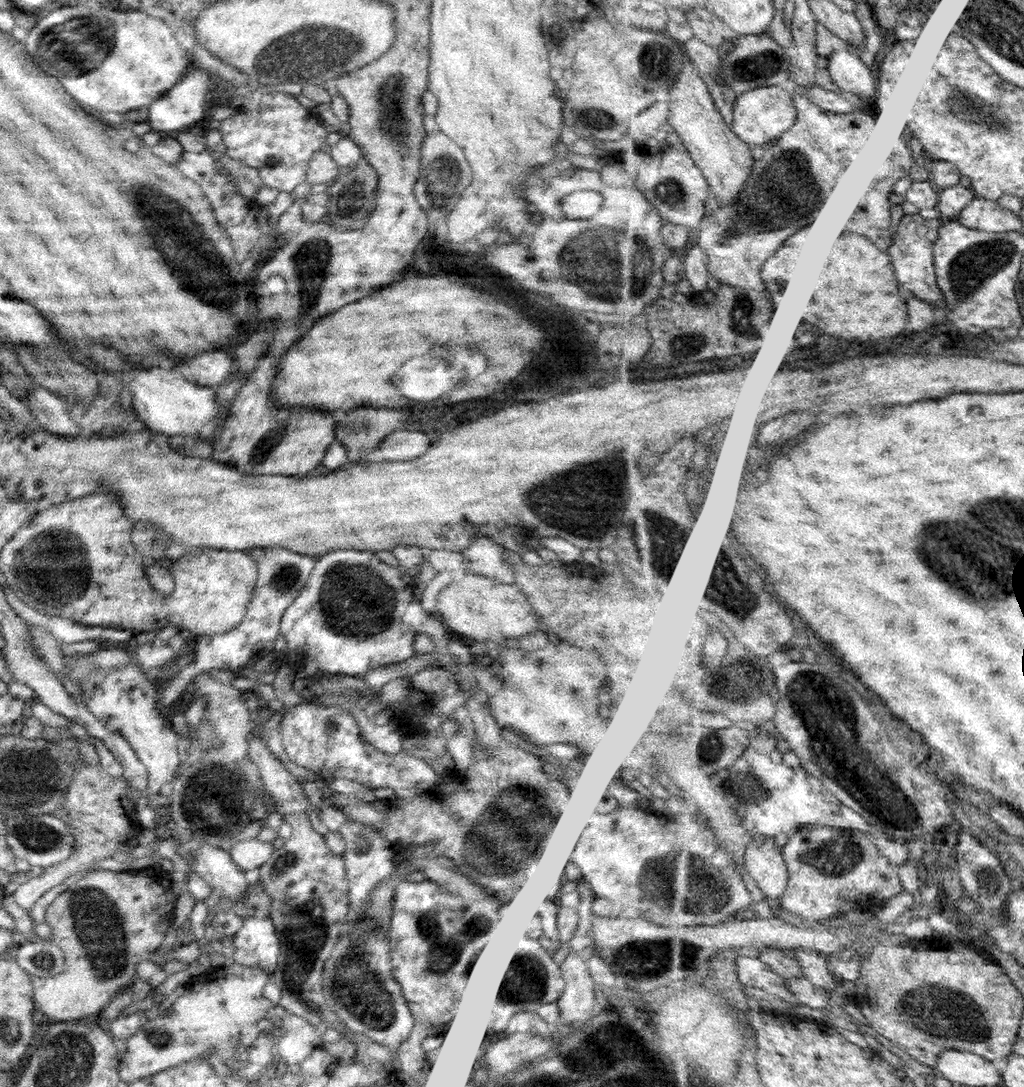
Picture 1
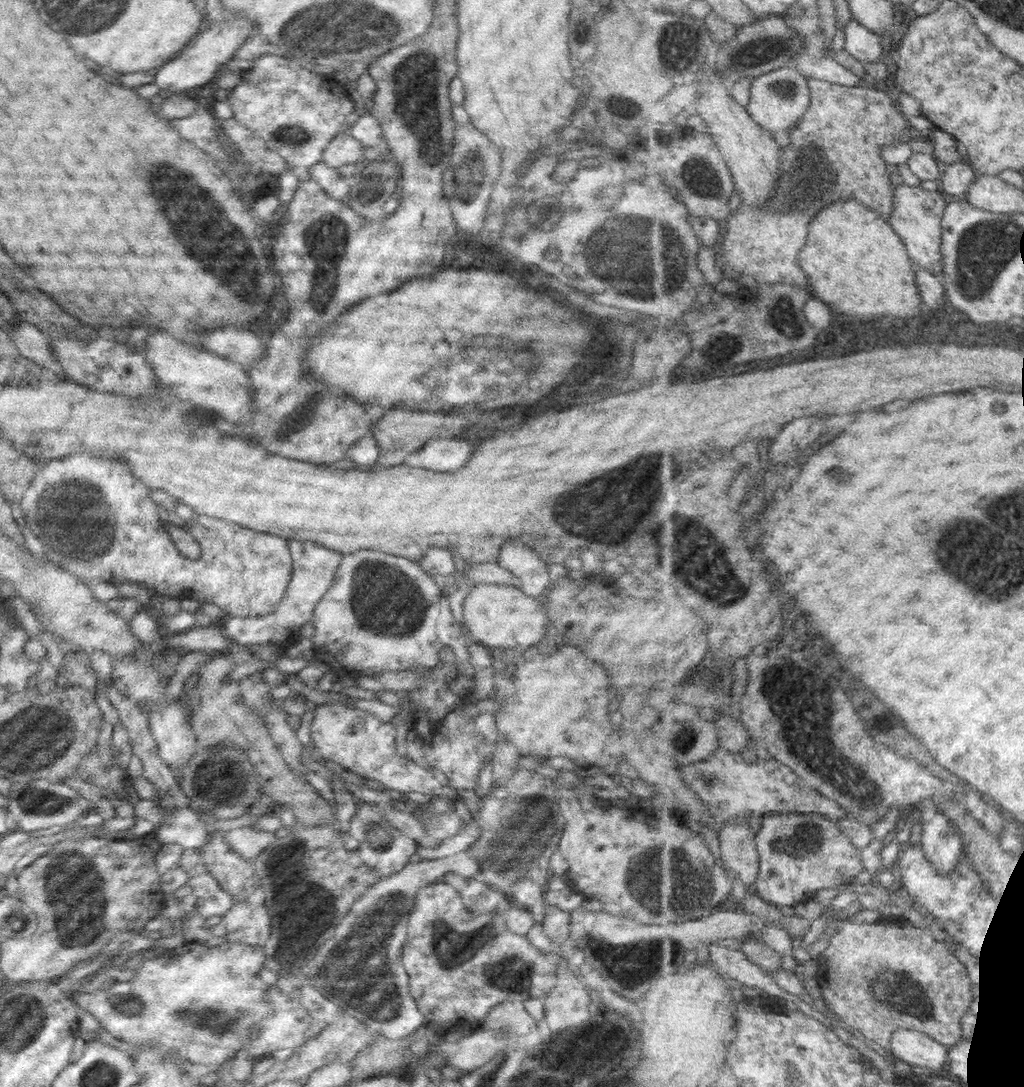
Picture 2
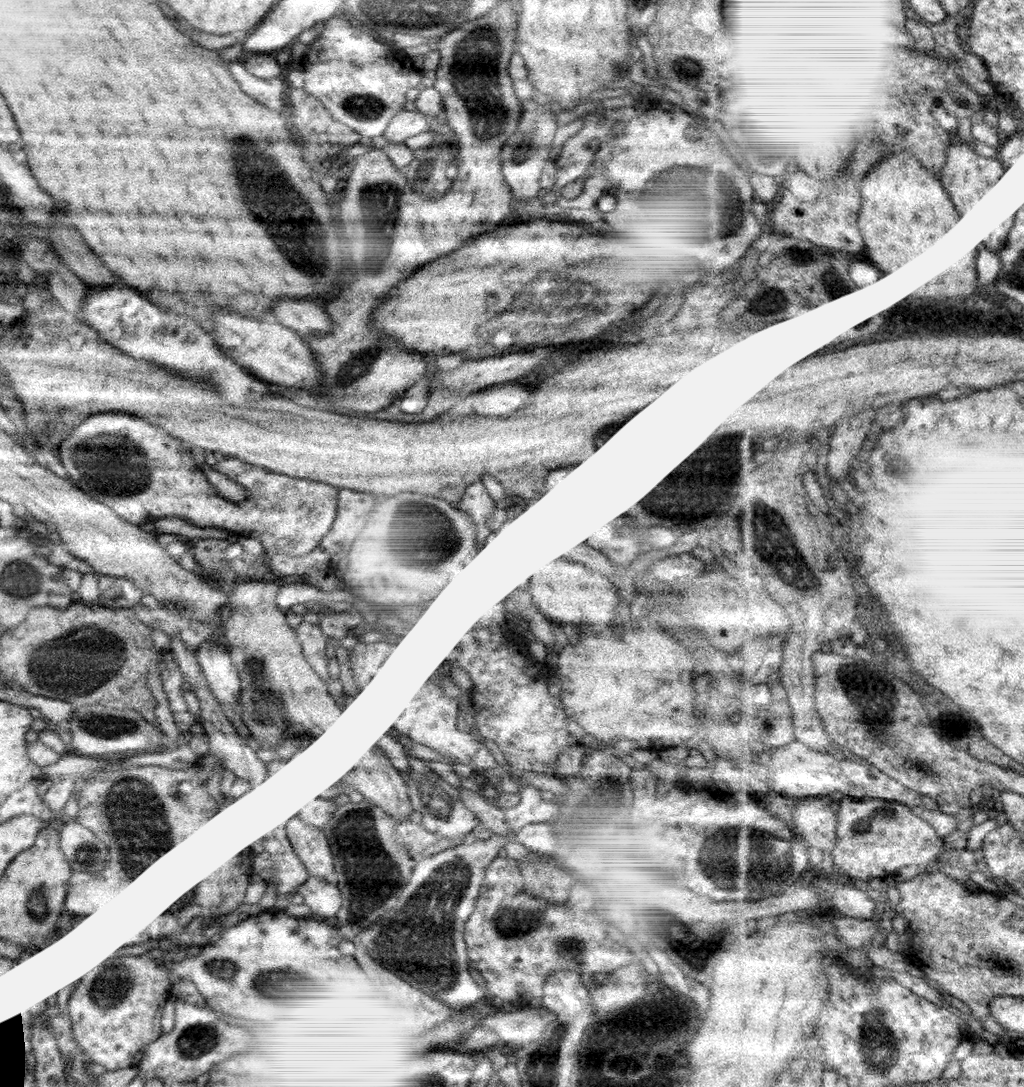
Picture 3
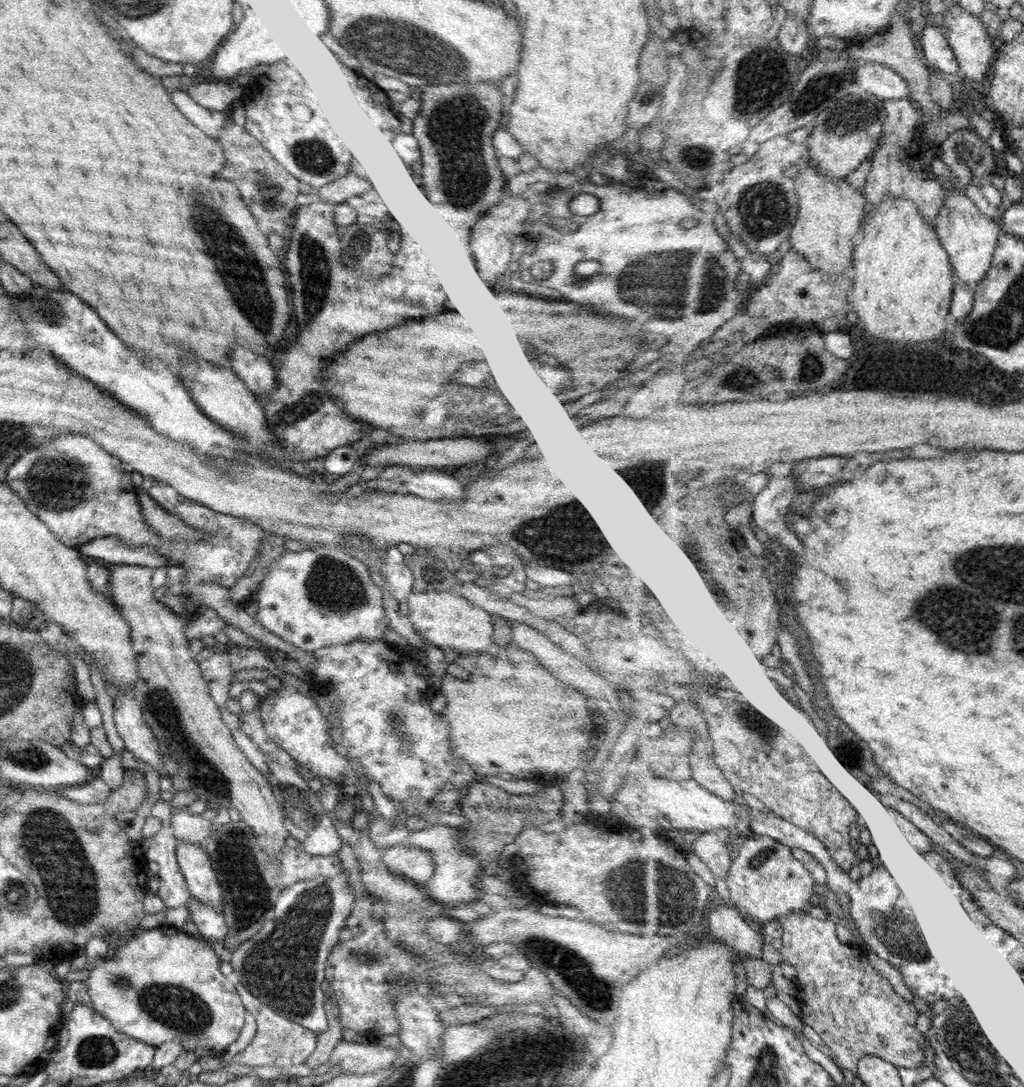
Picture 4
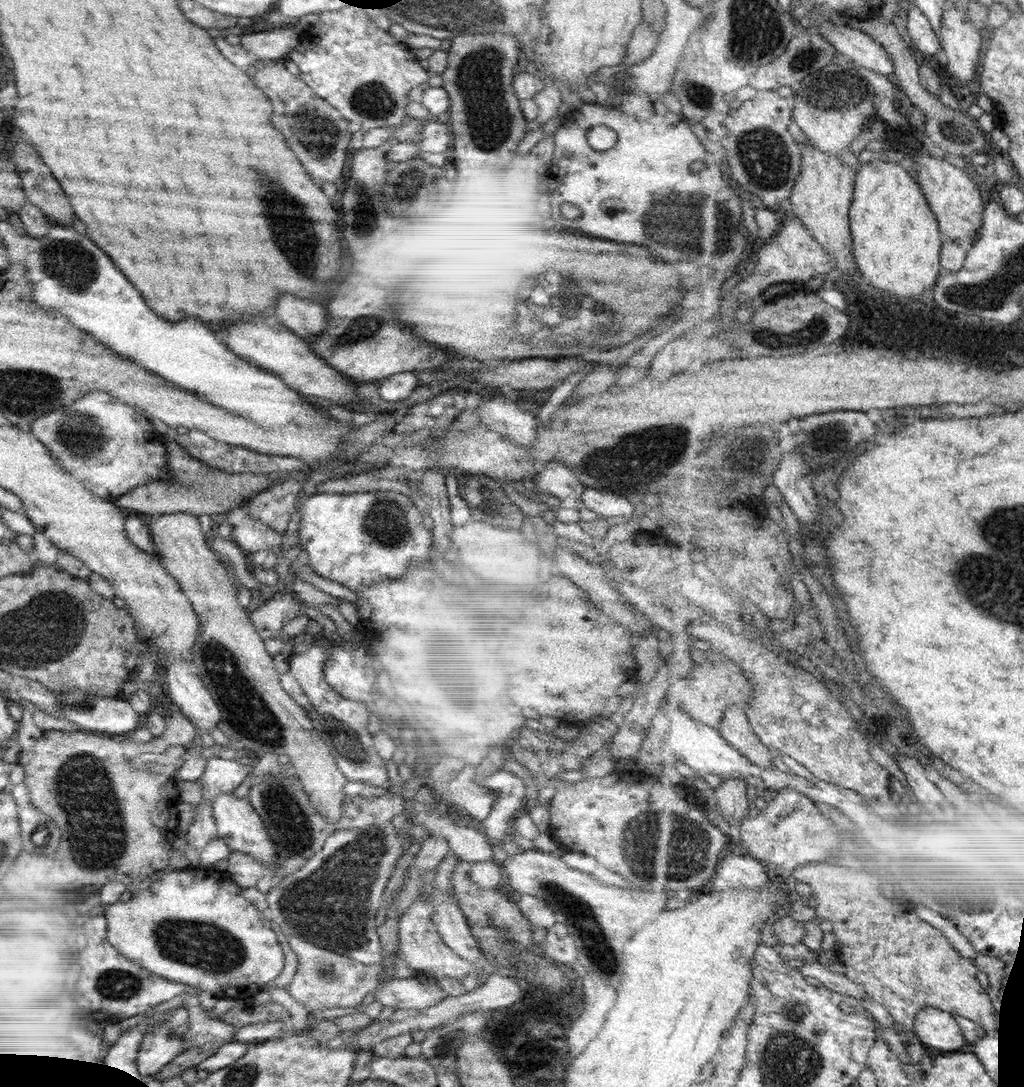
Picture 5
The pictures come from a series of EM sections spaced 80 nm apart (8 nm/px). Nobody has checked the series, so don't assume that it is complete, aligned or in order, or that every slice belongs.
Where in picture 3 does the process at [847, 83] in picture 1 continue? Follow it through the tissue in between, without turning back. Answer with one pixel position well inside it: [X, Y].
[928, 7]

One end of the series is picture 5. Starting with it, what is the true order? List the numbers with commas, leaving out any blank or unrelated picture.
5, 4, 3, 2, 1

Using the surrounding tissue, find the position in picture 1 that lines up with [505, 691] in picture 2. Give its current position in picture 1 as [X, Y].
[486, 679]

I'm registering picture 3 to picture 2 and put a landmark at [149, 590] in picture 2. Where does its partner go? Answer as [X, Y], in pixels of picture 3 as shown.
[189, 525]

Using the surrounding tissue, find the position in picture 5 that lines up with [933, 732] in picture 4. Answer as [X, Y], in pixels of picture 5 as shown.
[972, 705]

